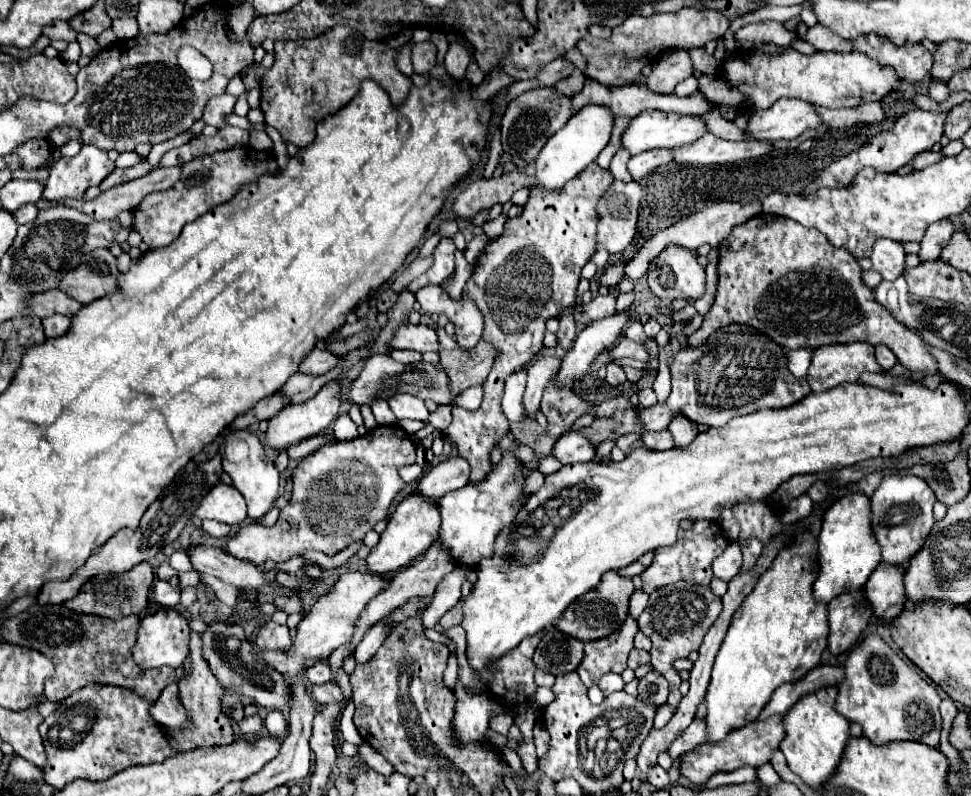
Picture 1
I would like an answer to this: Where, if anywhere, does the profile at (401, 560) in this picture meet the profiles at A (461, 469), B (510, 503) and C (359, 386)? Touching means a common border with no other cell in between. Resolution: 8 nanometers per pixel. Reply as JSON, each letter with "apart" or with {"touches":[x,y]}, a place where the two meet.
{"A":{"touches":[425,498]},"B":{"touches":[440,520]},"C":"apart"}

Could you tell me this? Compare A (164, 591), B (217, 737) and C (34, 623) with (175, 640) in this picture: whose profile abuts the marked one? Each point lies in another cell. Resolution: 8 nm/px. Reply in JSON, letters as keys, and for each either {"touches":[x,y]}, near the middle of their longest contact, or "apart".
{"A":{"touches":[165,607]},"B":{"touches":[188,648]},"C":{"touches":[134,659]}}

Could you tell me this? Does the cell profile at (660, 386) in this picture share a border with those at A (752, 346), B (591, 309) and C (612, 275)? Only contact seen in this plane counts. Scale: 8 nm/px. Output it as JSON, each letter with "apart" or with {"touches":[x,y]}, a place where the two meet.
{"A":{"touches":[671,383]},"B":"apart","C":"apart"}

